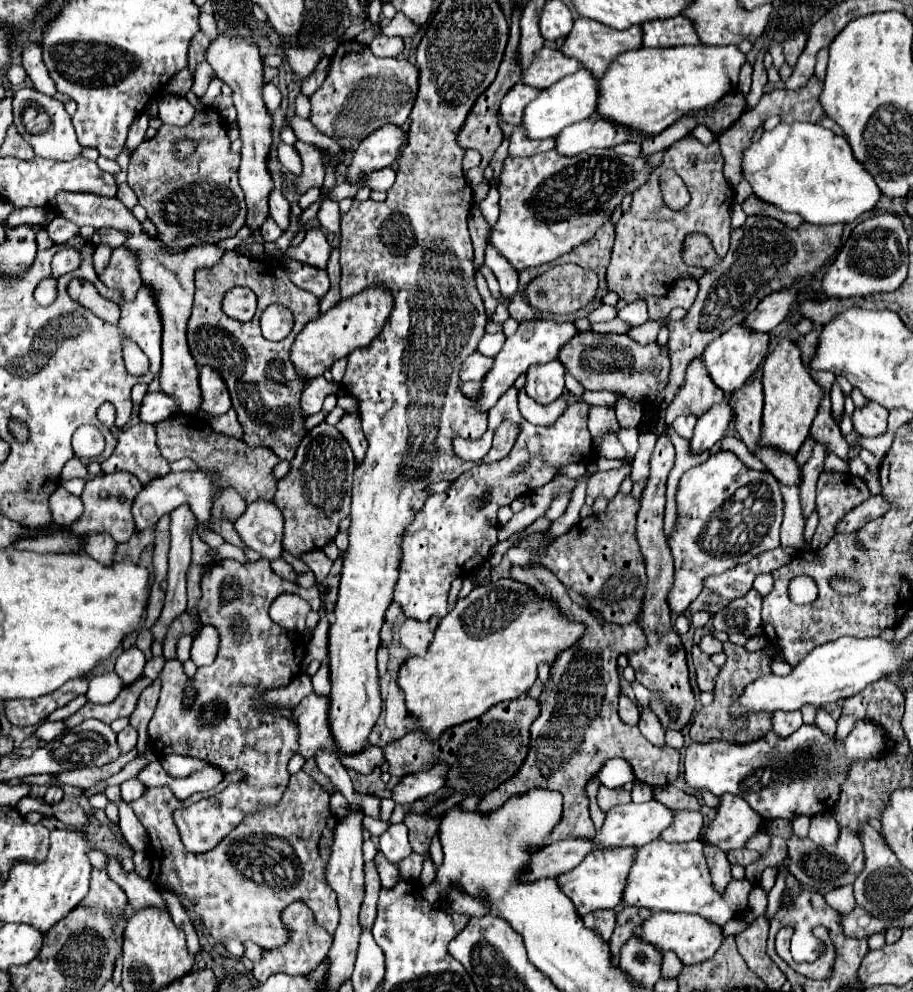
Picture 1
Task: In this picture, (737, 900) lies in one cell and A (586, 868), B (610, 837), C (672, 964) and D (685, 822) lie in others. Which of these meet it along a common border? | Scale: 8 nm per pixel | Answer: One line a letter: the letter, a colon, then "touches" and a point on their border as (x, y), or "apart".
A: touches (626, 876)
B: touches (648, 843)
C: apart
D: touches (677, 842)

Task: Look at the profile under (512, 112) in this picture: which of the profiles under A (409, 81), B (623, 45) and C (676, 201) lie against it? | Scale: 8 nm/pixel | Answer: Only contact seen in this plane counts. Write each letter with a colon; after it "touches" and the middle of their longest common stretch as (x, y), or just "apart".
A: apart
B: apart
C: apart

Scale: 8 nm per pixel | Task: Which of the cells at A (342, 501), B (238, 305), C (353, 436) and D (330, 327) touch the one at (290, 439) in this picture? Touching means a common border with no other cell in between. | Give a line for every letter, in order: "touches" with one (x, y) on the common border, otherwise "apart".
A: touches (296, 447)
B: touches (237, 319)
C: apart
D: touches (290, 350)

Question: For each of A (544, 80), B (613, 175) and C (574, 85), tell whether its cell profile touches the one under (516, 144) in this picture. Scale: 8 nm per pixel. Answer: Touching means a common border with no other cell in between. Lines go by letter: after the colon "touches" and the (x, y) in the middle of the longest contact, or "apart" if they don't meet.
A: apart
B: touches (530, 155)
C: touches (533, 139)

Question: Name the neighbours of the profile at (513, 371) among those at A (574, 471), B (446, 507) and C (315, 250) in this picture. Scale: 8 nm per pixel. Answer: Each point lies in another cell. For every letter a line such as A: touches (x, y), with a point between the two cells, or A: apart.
A: apart
B: touches (500, 396)
C: apart

